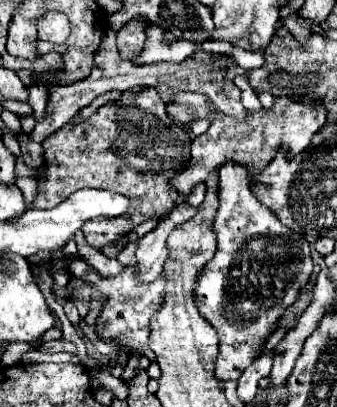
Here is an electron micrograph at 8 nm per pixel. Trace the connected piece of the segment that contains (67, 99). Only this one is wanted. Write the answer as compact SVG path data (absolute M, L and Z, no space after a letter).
M106 30L102 46L96 52L96 60L94 60L94 70L88 78L70 84L70 86L50 86L48 88L48 108L44 112L44 118L40 122L36 122L34 130L28 134L30 140L34 142L44 142L50 134L54 134L60 126L64 126L76 112L80 112L84 106L88 106L96 96L108 92L108 90L134 90L138 86L150 86L156 88L158 94L164 98L164 102L169 102L172 95L184 88L196 88L196 92L204 92L204 96L208 96L208 100L212 100L212 104L218 106L220 112L224 112L226 116L238 118L242 120L246 116L246 110L242 106L240 100L232 100L226 98L222 94L222 80L225 79L227 70L224 66L212 66L212 64L204 64L196 62L194 64L172 64L172 62L158 62L158 64L144 64L144 66L132 66L130 60L122 60L122 64L118 64L118 50L114 44L114 32Z

